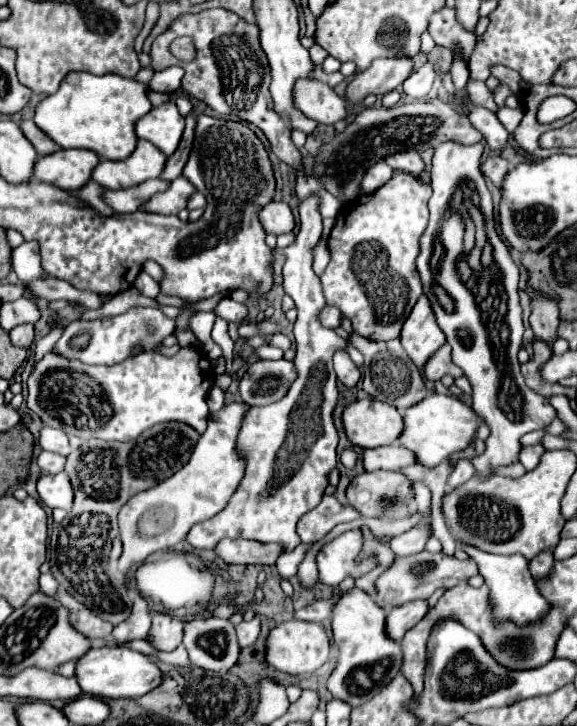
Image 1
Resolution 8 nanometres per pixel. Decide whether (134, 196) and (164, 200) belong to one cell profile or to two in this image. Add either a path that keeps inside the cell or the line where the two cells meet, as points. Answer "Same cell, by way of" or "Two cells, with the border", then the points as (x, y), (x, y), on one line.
Two cells, with the border (139, 210), (139, 207), (143, 203), (145, 203), (145, 201), (148, 201), (155, 193), (167, 189), (167, 187), (170, 184)

